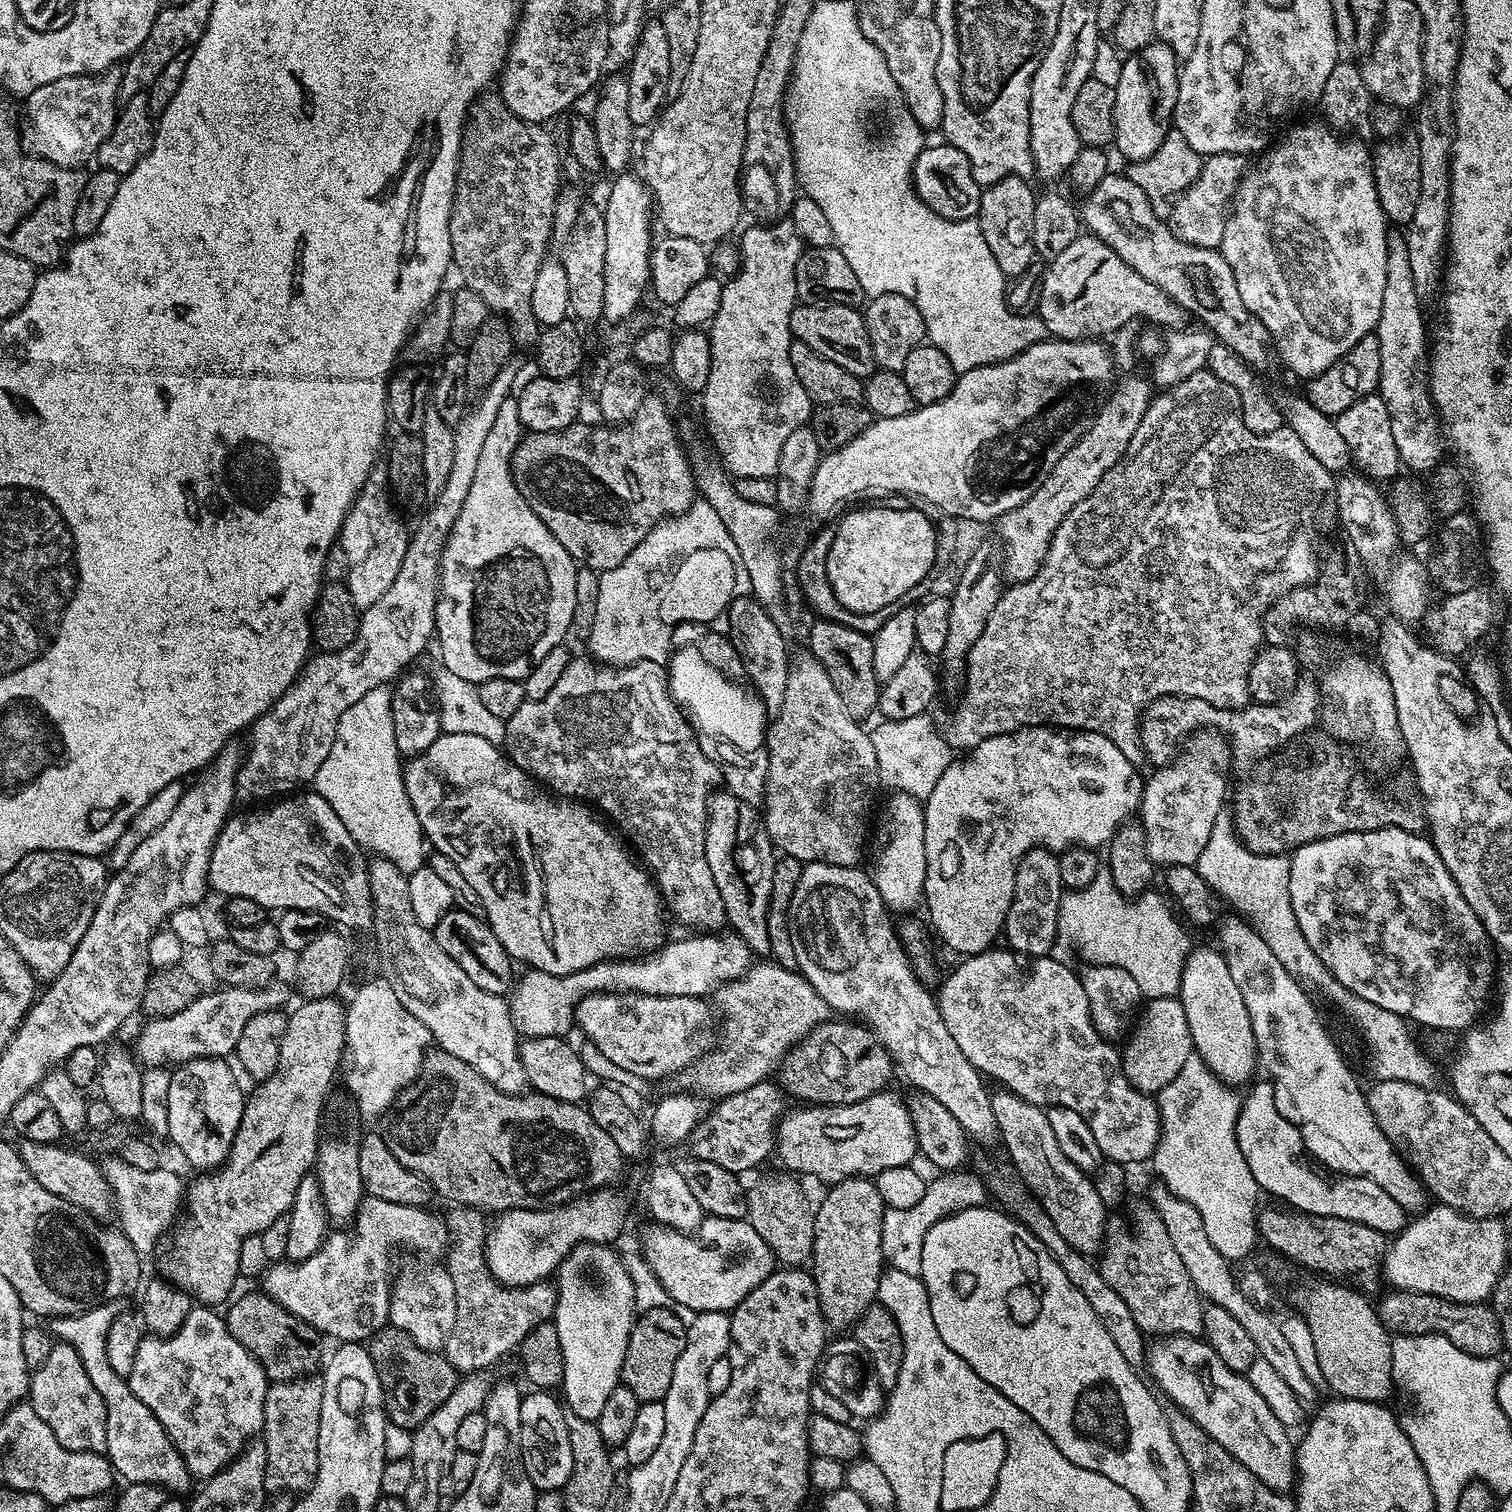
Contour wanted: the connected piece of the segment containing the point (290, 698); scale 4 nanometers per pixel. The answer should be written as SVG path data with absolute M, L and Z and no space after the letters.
M505 366L501 369L487 386L479 393L480 405L477 408L469 407L465 411L463 421L455 425L456 433L454 434L454 463L450 469L450 478L446 478L446 486L436 497L427 505L424 517L420 520L420 525L415 529L411 529L408 545L406 546L406 558L402 558L402 566L398 566L398 578L394 578L394 582L390 582L390 590L386 590L386 594L382 594L382 598L378 598L378 602L374 602L369 606L369 608L363 609L360 613L360 625L356 631L356 637L354 642L350 642L350 646L346 646L342 650L337 652L320 652L319 654L313 655L309 659L308 663L305 665L303 672L296 677L295 682L292 683L291 688L285 692L284 697L281 700L276 701L259 720L256 721L254 727L251 729L252 732L252 749L249 750L248 756L246 752L246 759L242 764L242 780L252 787L252 792L256 796L272 796L268 798L276 798L281 794L292 794L297 791L301 786L299 784L304 784L307 782L315 781L316 772L322 766L322 762L326 762L326 758L330 754L330 746L334 746L334 734L338 730L338 722L342 718L342 714L346 714L346 710L350 710L350 706L354 706L354 702L359 702L361 698L366 698L366 694L370 694L370 690L375 688L383 688L385 686L391 685L391 680L423 650L428 644L428 639L433 639L434 633L436 631L436 601L440 595L440 559L444 553L444 547L446 542L450 538L450 534L454 530L454 522L458 522L458 514L462 514L462 505L466 503L466 494L470 494L470 486L474 482L474 474L478 467L478 458L482 455L482 446L486 443L486 434L490 434L492 427L497 422L499 418L499 411L502 410L502 402L506 402L513 395L512 383L516 380L516 376L511 372L511 367Z

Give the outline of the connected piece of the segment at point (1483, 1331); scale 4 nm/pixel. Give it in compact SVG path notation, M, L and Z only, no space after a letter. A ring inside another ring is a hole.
M1389 1291L1389 1296L1378 1300L1380 1321L1392 1334L1405 1336L1421 1336L1427 1332L1435 1332L1444 1336L1454 1346L1466 1350L1471 1356L1492 1358L1496 1351L1505 1347L1504 1334L1500 1329L1500 1320L1496 1312L1487 1303L1455 1304L1452 1300L1443 1300L1421 1292Z

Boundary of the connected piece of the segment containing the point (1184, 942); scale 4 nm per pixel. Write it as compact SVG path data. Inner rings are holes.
M1101 870L1098 878L1090 882L1090 886L1079 890L1065 891L1060 899L1059 923L1068 931L1068 936L1074 943L1080 944L1084 956L1092 964L1109 964L1115 968L1126 970L1130 978L1134 978L1140 987L1141 997L1148 1000L1175 997L1180 990L1184 962L1188 958L1190 945L1184 928L1172 917L1168 904L1155 890L1140 893L1135 898L1129 898L1119 892L1112 881L1112 873Z

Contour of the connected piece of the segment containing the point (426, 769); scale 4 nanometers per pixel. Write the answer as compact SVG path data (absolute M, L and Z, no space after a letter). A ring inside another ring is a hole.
M444 732L436 739L434 746L430 746L421 756L411 757L407 764L408 769L403 769L402 772L406 794L414 806L414 812L418 814L418 822L422 826L427 843L435 851L446 854L458 866L459 873L466 878L466 882L470 882L480 899L479 907L482 909L484 919L492 927L498 942L502 942L502 946L513 961L520 963L521 960L529 969L564 976L584 971L604 960L619 961L620 956L636 956L647 948L656 950L661 947L665 939L663 936L666 908L655 879L650 875L649 869L642 866L641 861L633 855L629 845L587 803L545 790L515 762L508 759L497 745L491 744L486 738L478 738L478 734Z

